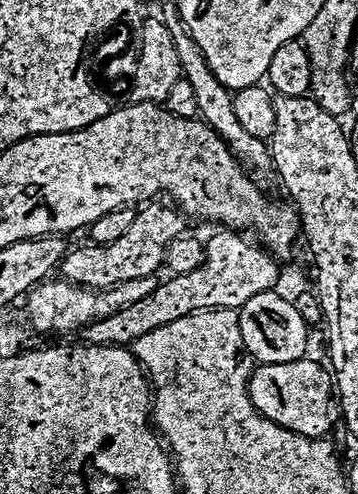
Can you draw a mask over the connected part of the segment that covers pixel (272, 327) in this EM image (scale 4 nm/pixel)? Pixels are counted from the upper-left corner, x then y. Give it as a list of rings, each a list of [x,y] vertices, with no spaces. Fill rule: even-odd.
[[[260,293],[251,295],[247,303],[243,303],[237,313],[239,319],[239,331],[243,335],[245,352],[254,362],[260,364],[279,364],[291,363],[293,360],[299,360],[306,356],[305,348],[309,345],[310,326],[306,325],[303,315],[299,315],[296,304],[290,298],[281,298],[276,293]]]

